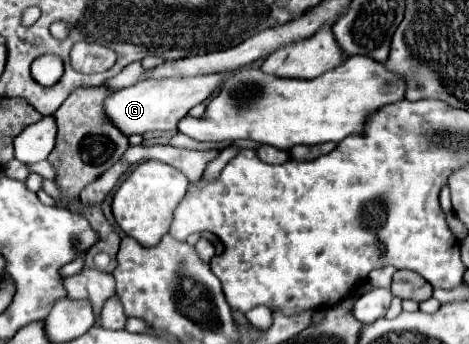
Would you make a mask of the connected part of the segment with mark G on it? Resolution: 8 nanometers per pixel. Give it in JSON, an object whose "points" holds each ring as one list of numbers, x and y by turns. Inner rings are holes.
{"points":[[196,75,196,77,178,77,178,79,146,79,132,87,116,91,106,101,106,115,116,123,116,127,126,133,146,133,146,131,170,131,178,127,178,119,188,115,188,111,214,95,224,75],[164,127,164,129,154,129]]}

